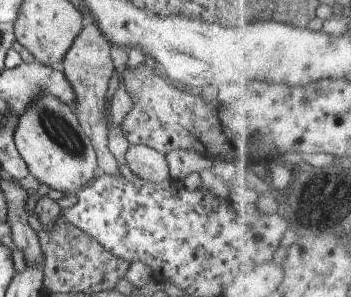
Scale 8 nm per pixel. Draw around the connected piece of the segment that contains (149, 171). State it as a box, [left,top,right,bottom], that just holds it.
[124,144,170,183]

